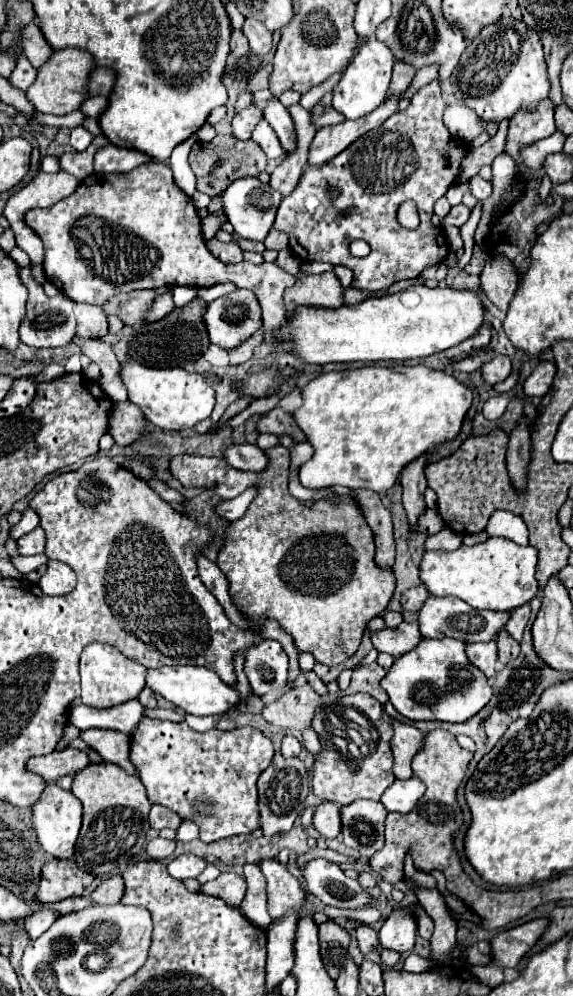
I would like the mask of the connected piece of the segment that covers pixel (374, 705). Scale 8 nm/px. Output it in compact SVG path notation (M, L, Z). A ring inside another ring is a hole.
M356 694L356 696L350 696L350 698L356 698L358 702L352 702L350 706L358 708L376 728L378 732L378 746L376 750L366 756L360 764L358 762L348 762L340 756L340 752L334 748L328 732L326 732L326 726L324 726L324 720L326 720L326 714L316 712L314 720L312 720L312 728L316 730L320 742L322 742L322 752L316 756L314 760L314 770L312 770L312 788L314 788L314 794L320 798L320 800L330 800L330 802L336 802L340 806L348 806L356 800L380 800L380 796L384 794L384 790L388 786L394 784L394 774L392 774L392 750L390 750L390 740L392 740L392 722L388 722L384 718L384 710L382 706L378 706L378 702L374 702L374 698L370 698L368 694Z

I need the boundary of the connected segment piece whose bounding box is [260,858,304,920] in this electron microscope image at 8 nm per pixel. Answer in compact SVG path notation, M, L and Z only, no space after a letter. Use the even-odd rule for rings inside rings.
M262 860L260 862L262 874L266 876L268 884L268 910L270 916L276 920L284 916L290 908L298 908L304 900L304 890L300 882L276 860Z

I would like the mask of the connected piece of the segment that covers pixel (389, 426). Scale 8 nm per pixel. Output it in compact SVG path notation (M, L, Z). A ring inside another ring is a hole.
M362 366L356 370L328 372L302 388L302 406L294 412L296 424L314 446L314 456L300 468L304 488L328 488L334 484L346 488L368 488L378 494L388 492L402 470L422 454L452 442L462 428L464 416L472 406L472 390L460 384L452 374L428 366Z

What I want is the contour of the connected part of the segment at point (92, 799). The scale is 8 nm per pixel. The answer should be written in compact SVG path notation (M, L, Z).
M104 762L104 764L90 764L90 766L86 766L84 770L80 770L76 776L74 776L74 782L72 782L72 794L82 802L82 806L84 806L84 816L82 816L82 830L80 830L80 838L78 838L78 842L76 842L76 864L80 866L80 870L84 870L84 872L90 872L90 874L94 874L94 876L110 876L110 874L114 874L120 866L124 866L124 864L128 864L128 860L130 858L134 858L134 856L138 856L140 852L142 852L142 844L144 844L144 838L142 838L142 842L138 842L140 840L140 836L144 834L144 832L148 832L148 828L150 828L150 824L148 824L148 796L146 796L146 788L142 786L142 782L138 780L138 778L134 778L134 776L130 776L130 774L126 774L120 766L116 766L116 764L108 764L108 762Z

